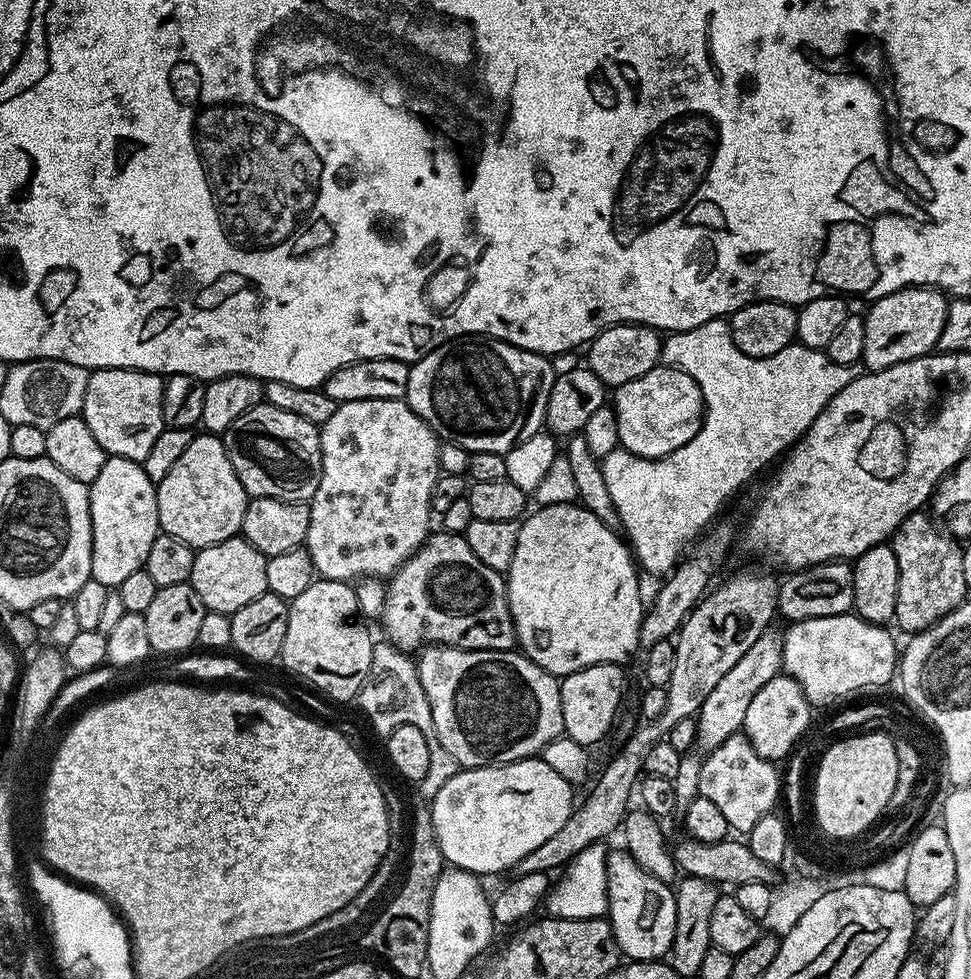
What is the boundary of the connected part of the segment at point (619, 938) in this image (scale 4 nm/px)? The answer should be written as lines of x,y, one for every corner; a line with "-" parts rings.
622,848
609,851
607,858
607,919
614,930
615,941
621,953
637,963
653,963
661,961
671,953
675,927
677,926
677,900
675,891
669,883
647,874
629,853

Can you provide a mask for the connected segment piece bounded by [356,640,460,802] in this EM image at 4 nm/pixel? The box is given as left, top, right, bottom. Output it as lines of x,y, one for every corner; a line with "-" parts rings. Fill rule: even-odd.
375,641
372,645
370,670
367,672
366,682
360,688
356,704
362,708
373,730
380,735
380,738
387,738
402,725
414,725
422,731
429,747
430,765
426,770
426,777
418,782
418,788
420,788
420,798
430,802
437,796
439,790
442,790
446,782
460,770
460,767
447,753
442,742
438,741
429,699
426,698
425,690
422,688
417,663
413,659
411,661
407,657
409,655
391,641
381,641

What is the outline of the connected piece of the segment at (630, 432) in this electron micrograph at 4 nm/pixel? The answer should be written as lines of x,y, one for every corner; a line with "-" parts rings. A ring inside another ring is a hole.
657,366
642,374
642,378
634,378
634,382
615,389
614,396
620,447
635,456
653,460
670,454
678,446
686,446
704,422
704,399
698,382
675,366

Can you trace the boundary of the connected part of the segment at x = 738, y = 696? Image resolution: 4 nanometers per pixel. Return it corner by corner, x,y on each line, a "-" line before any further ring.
779,631
764,632
762,638
758,638
758,642
754,642
754,646
750,646
750,650
746,650
739,662
718,681
718,686
714,686
713,692
706,697
706,702
702,702
696,716
695,747
701,753
714,751
722,746
722,742
726,742
726,738
737,735
743,729
746,710
754,694
758,694
758,690
762,690
762,686
766,686
766,682
770,682
770,678
774,678
781,671
783,645
784,637

